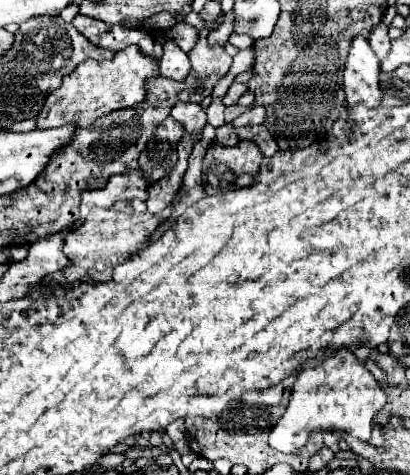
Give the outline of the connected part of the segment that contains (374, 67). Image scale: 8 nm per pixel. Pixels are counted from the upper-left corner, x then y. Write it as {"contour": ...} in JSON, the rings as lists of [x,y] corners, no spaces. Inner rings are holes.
{"contour":[[[354,37],[344,69],[344,93],[350,107],[378,107],[382,91],[378,85],[380,63],[364,37]]]}

